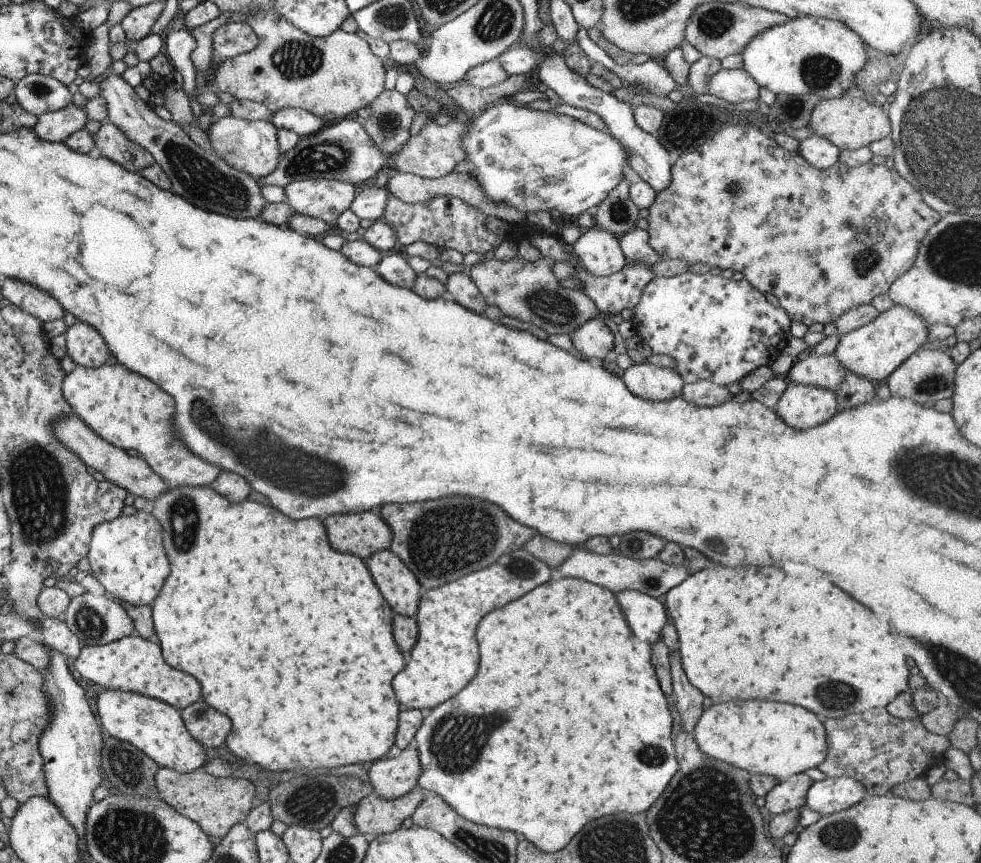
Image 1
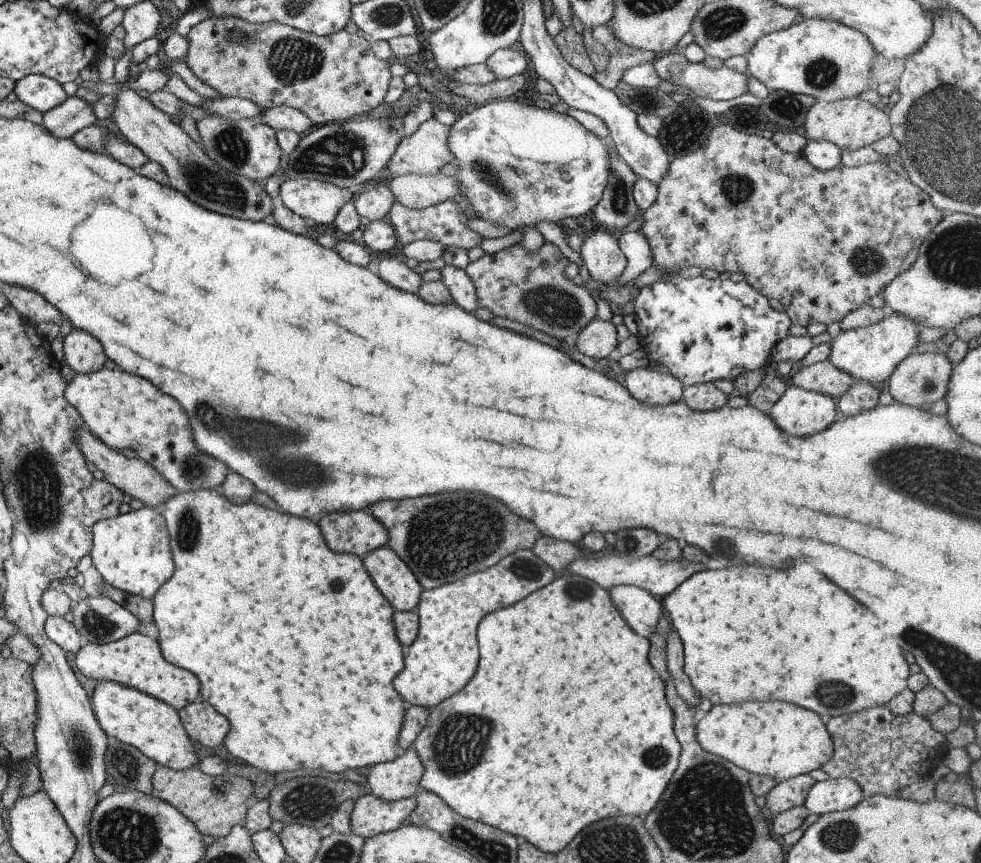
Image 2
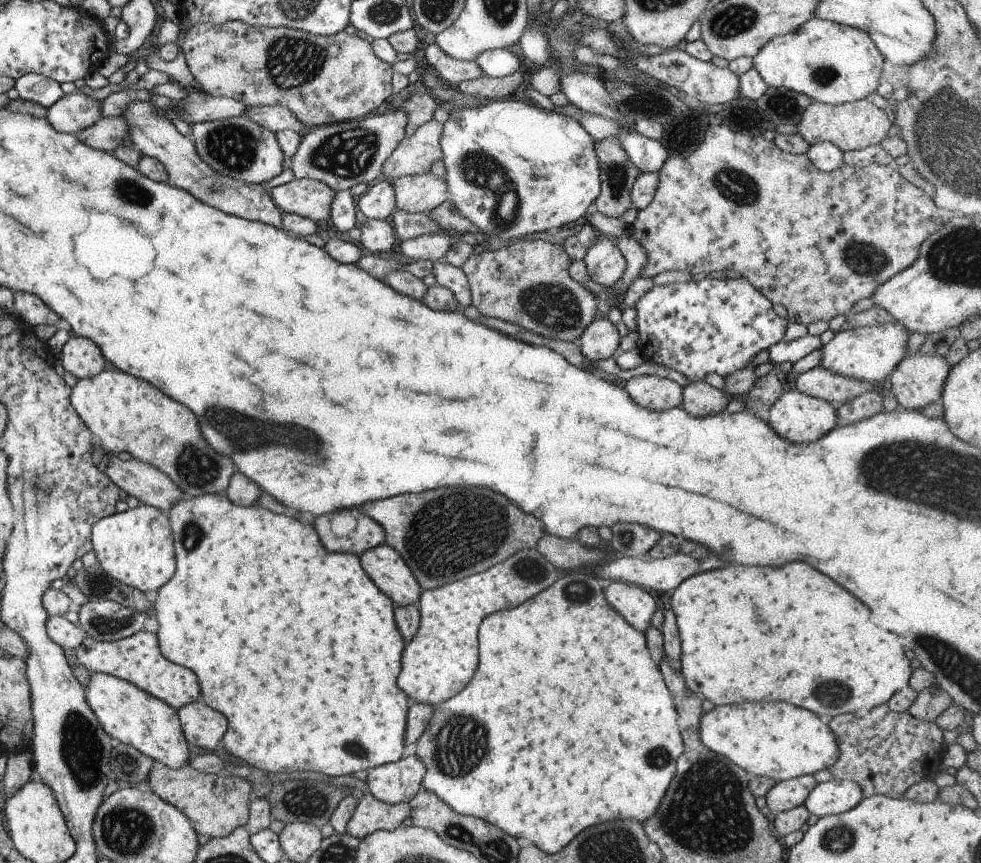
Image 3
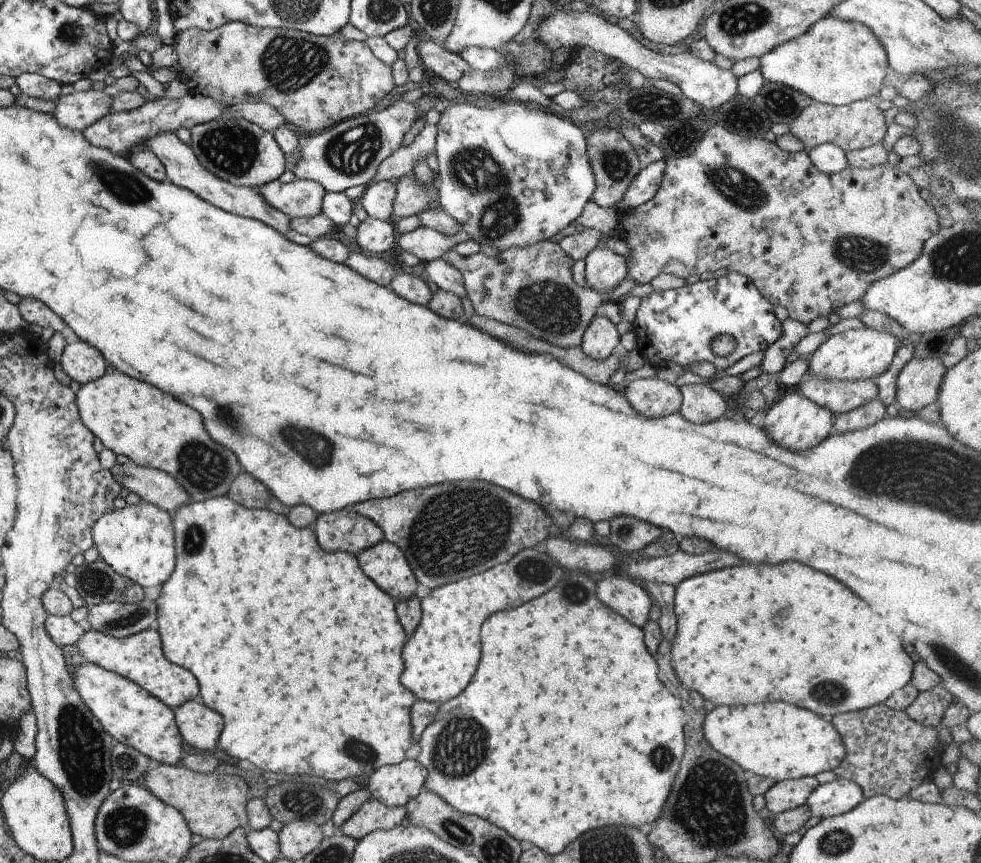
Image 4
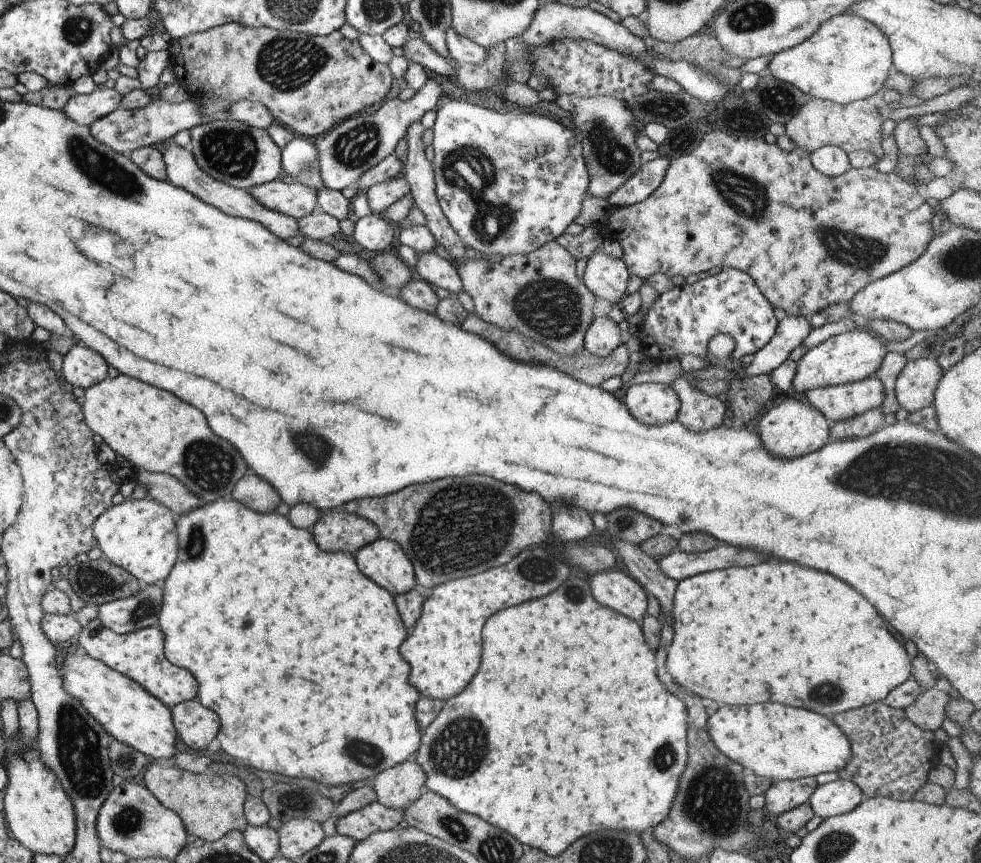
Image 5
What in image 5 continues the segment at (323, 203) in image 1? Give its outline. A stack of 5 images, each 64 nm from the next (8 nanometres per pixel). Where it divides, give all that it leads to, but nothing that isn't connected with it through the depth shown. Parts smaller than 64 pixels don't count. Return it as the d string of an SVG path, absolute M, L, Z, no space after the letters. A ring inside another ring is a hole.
M281 177L262 185L252 186L247 192L267 210L300 219L316 205L316 190L295 182L286 184Z

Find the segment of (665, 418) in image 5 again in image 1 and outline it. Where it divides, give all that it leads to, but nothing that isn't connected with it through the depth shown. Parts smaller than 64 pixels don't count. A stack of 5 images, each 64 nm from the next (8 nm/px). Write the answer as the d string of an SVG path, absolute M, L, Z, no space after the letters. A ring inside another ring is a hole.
M646 362L633 363L623 371L621 380L627 390L643 400L669 400L682 393L682 378L670 368L658 368Z

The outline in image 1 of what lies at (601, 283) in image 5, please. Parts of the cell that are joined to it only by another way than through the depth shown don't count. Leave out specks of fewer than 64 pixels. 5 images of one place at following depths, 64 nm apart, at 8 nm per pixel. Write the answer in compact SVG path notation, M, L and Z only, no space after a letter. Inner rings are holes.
M593 226L582 230L572 247L585 271L596 277L606 277L619 272L626 264L618 239L614 234Z

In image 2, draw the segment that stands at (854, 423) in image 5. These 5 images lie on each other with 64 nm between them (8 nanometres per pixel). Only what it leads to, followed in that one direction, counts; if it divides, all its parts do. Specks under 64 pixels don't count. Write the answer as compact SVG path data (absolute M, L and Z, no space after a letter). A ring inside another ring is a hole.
M855 381L852 387L836 402L837 415L852 417L871 410L879 402L879 392L869 383Z

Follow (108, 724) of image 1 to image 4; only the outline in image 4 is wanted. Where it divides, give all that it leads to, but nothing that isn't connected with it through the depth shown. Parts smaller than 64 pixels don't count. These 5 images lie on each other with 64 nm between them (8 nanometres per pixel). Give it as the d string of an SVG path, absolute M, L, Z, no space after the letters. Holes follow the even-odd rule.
M82 660L73 665L75 666L70 674L73 688L113 742L134 748L149 757L152 763L178 764L183 754L182 738L170 707L165 706L132 680L105 670L95 663Z

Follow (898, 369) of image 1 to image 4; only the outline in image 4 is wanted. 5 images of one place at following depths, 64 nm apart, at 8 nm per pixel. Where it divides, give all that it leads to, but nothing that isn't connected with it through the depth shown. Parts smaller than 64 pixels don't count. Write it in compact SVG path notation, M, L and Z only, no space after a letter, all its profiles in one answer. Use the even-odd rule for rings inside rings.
M910 359L896 379L895 405L899 409L916 413L924 406L935 403L945 371L940 359Z

